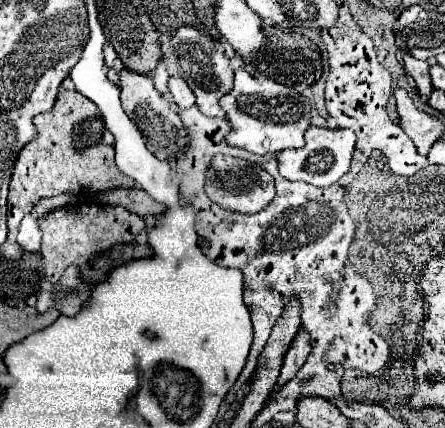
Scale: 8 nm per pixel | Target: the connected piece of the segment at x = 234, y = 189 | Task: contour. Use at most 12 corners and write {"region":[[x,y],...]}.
{"region":[[218,154],[206,194],[226,210],[256,214],[272,202],[262,166]]}

